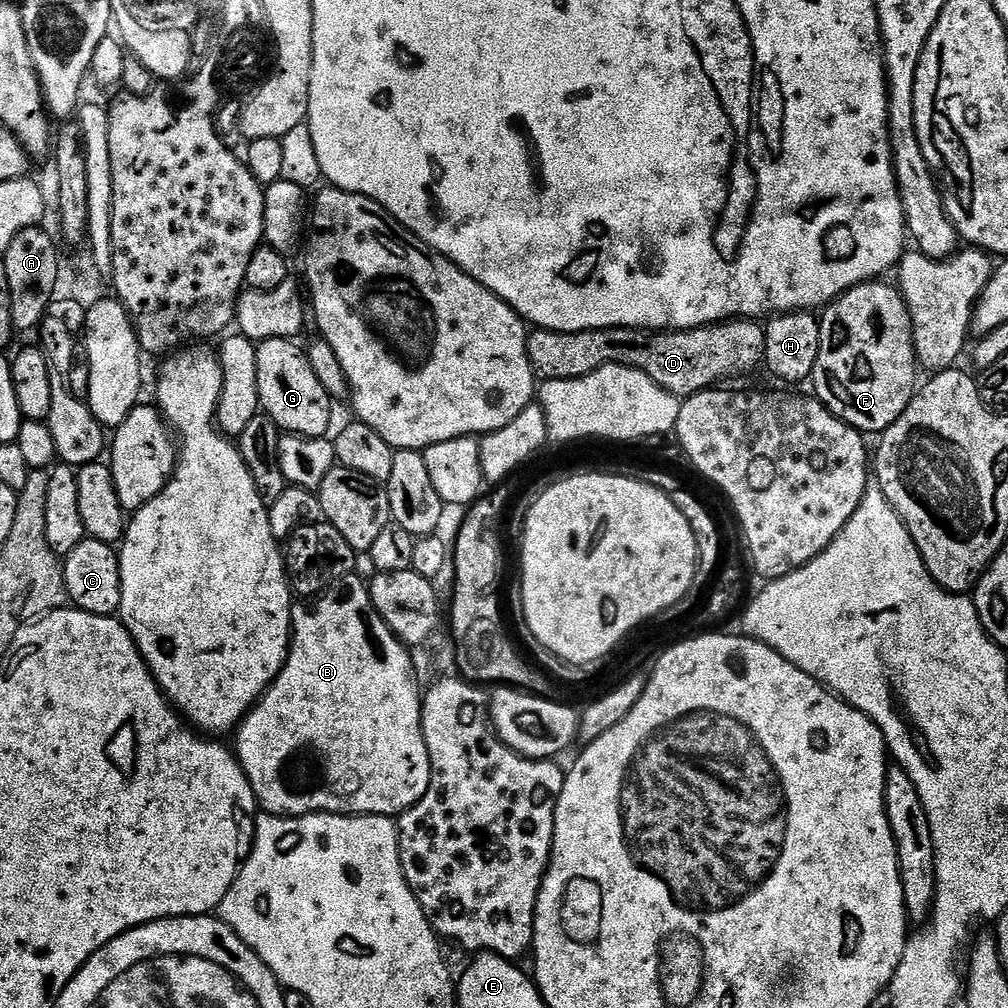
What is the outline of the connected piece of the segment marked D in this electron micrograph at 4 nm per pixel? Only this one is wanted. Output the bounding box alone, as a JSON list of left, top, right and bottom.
[528,318,766,398]

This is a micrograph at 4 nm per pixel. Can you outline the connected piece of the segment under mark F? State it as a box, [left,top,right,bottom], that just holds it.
[810,282,918,434]

